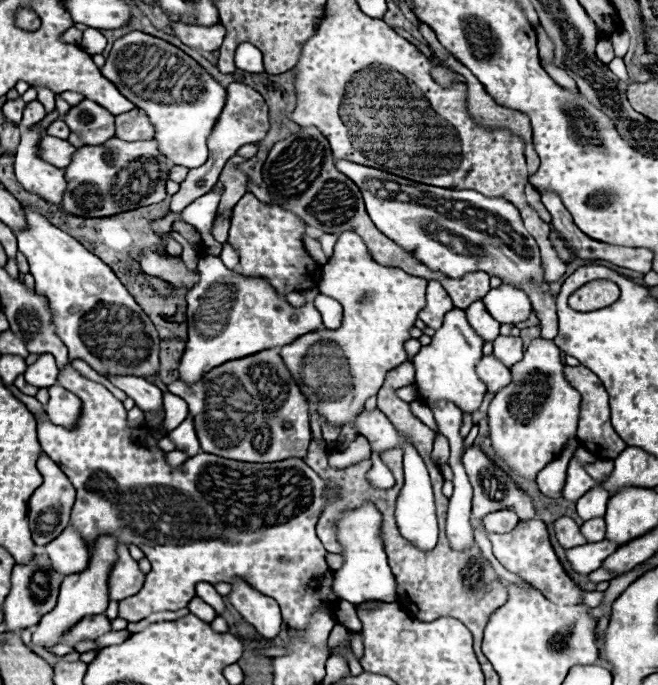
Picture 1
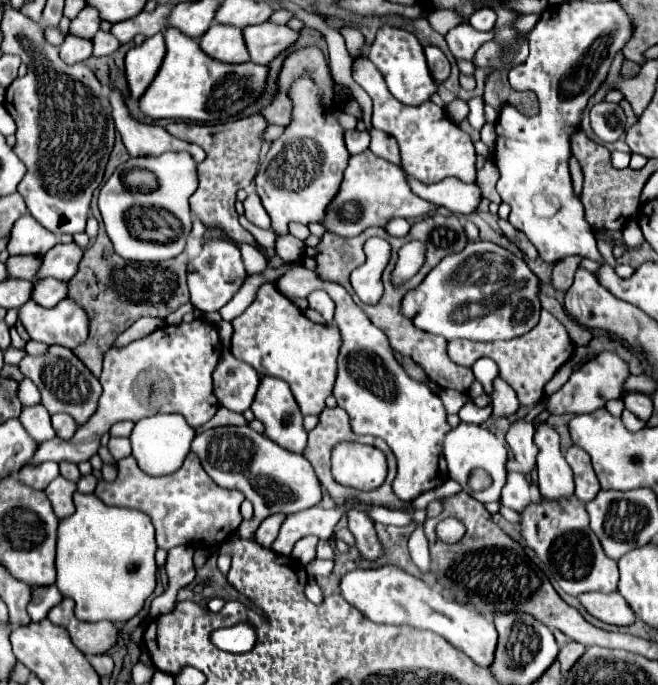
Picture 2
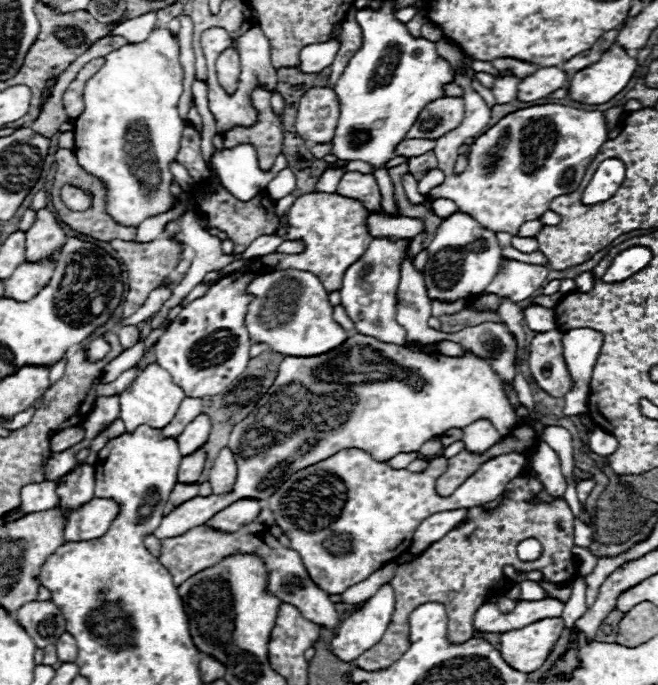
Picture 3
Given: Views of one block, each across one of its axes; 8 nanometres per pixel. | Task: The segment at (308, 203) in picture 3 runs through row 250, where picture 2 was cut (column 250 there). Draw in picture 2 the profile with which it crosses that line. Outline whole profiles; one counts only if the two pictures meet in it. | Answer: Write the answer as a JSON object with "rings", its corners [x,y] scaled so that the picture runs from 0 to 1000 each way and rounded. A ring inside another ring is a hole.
{"rings":[[[407,412],[389,426],[386,441],[353,470],[353,514],[377,528],[395,549],[419,549],[441,561],[441,569],[459,604],[486,604],[492,584],[505,575],[511,558],[511,523],[520,505],[517,482],[495,473],[477,473],[444,444],[422,420]]]}

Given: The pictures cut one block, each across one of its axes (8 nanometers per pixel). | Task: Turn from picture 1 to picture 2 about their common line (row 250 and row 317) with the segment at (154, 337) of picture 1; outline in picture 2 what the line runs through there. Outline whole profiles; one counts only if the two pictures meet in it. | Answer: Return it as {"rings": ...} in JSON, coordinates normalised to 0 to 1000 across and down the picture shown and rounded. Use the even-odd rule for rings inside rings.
{"rings":[[[97,435],[82,450],[55,447],[55,441],[43,438],[30,450],[30,467],[33,467],[36,479],[43,482],[46,493],[55,496],[55,499],[91,502],[91,505],[100,505],[100,508],[116,508],[116,505],[128,502],[131,493],[134,493],[134,458],[128,458],[128,453],[109,435]]]}

